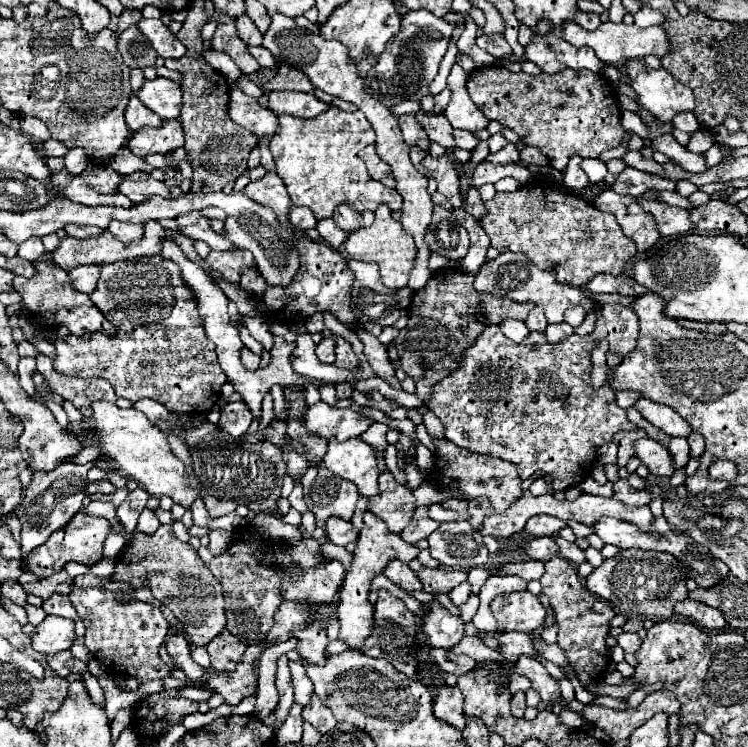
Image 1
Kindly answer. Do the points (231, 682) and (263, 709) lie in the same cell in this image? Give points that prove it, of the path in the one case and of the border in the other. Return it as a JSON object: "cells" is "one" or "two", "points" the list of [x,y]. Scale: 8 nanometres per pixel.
{"cells":"two","points":[[256,696],[258,694],[258,676],[256,672],[256,667],[258,665],[259,656],[261,656],[263,651]]}

